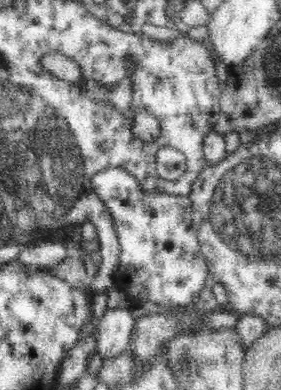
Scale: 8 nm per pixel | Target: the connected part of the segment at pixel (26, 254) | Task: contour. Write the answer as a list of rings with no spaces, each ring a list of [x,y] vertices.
[[[42,240],[37,244],[25,245],[16,260],[24,265],[38,268],[62,263],[69,254],[64,243],[58,240]]]

